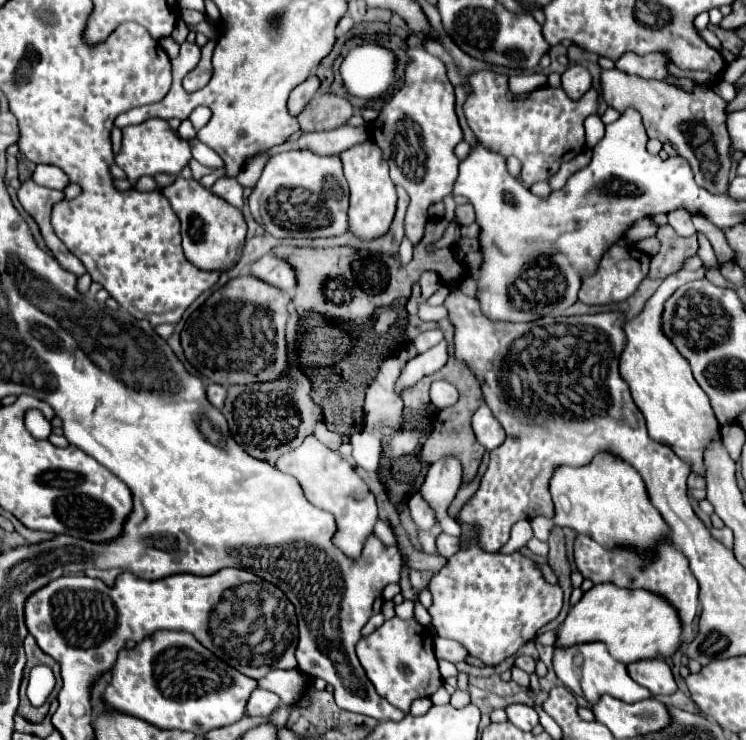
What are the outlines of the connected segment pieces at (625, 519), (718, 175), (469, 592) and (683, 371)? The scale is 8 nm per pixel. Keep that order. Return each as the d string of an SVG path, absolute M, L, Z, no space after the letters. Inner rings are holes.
M598 455L588 467L558 467L550 479L554 517L538 515L530 520L534 537L546 542L554 527L570 527L588 535L602 547L632 547L646 559L654 559L656 547L670 535L670 527L652 507L644 481L636 471L614 455Z
M618 69L602 71L602 95L606 103L620 113L636 107L644 119L650 139L670 143L680 157L688 159L694 179L710 193L726 193L730 185L730 135L726 129L726 101L710 87L700 85L694 91L682 91L662 81L626 75Z
M476 528L475 532L475 537L468 539L466 545L464 545L452 559L448 559L448 563L430 579L428 589L430 589L430 593L432 593L432 607L428 609L428 613L432 615L432 623L434 623L434 627L436 627L436 631L438 631L440 637L446 637L446 639L452 639L452 641L462 643L464 649L466 649L470 655L482 659L486 665L498 665L498 663L502 663L504 659L512 657L524 643L528 643L530 639L534 639L536 633L538 633L538 629L540 629L542 625L546 625L548 621L552 621L552 619L560 613L560 609L562 609L562 589L560 589L558 585L548 585L548 583L544 581L544 577L542 577L542 571L536 567L536 561L532 561L530 557L522 555L520 551L514 551L514 553L510 553L510 555L504 555L504 553L488 553L488 551L484 551L484 549L480 547L480 543L478 543L479 532Z
M698 234L698 243L700 248L697 254L702 254L704 257L703 267L697 271L680 271L668 277L666 281L662 281L658 291L646 303L644 311L636 319L624 325L628 343L620 359L620 373L624 381L630 385L632 397L646 419L648 435L654 441L668 445L680 459L690 463L692 473L704 477L704 451L712 441L722 441L720 423L714 417L708 395L700 389L700 385L692 377L690 365L684 363L684 357L676 351L672 341L664 337L662 327L660 327L662 325L660 317L662 317L664 301L668 299L668 295L672 295L680 285L688 281L704 278L706 269L720 269L722 266L717 261L714 250L704 234Z

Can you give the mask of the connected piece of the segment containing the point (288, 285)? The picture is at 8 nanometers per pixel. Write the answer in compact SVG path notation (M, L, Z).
M266 253L264 257L260 257L250 273L258 279L264 279L266 283L274 285L274 287L280 287L280 289L294 289L296 287L296 269L286 261L286 259L280 259L276 257L274 253Z

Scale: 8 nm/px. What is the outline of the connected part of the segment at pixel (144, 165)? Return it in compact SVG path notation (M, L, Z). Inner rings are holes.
M148 119L140 125L130 125L122 129L122 149L116 155L116 163L126 171L130 185L134 187L142 175L156 175L156 173L180 173L190 161L190 145L188 141L180 139L174 129L170 129L168 121L164 119Z

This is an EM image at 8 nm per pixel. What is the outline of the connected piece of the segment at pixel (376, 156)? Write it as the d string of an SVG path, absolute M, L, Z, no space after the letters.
M370 139L342 151L340 159L344 163L344 175L350 185L350 231L354 231L362 239L374 239L384 235L394 219L396 187L388 175L388 163L382 157L380 147L376 147L376 143L372 143Z

